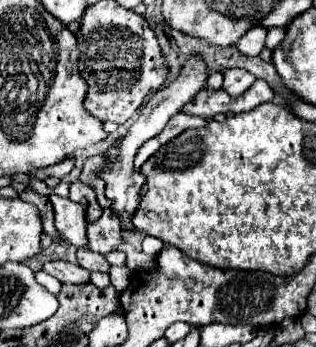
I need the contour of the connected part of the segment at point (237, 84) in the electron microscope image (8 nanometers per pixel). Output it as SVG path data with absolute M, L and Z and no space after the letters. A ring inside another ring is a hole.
M232 68L224 72L224 82L222 82L222 90L226 90L230 96L240 96L244 94L252 84L254 84L254 76L248 70L242 68Z

